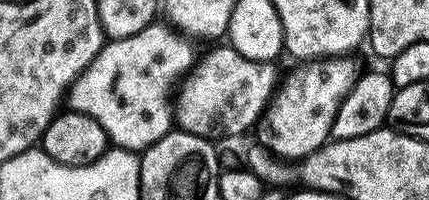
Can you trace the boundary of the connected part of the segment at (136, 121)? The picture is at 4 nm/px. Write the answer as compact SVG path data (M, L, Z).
M150 24L144 26L142 30L135 32L135 36L114 38L106 41L104 45L102 45L101 51L95 56L95 60L91 60L89 67L86 68L86 70L81 73L75 81L73 81L73 85L70 86L67 91L67 102L69 98L69 103L67 103L68 109L79 112L80 114L91 116L91 120L99 120L99 128L103 128L103 132L107 132L110 143L112 143L114 147L123 150L144 152L151 144L155 144L164 134L169 133L171 129L171 86L169 90L169 84L173 79L174 81L180 79L182 75L190 69L190 66L195 60L195 53L193 54L194 43L190 41L188 37L182 36L174 29L171 29L168 25L165 25L166 27L157 25L158 24Z

